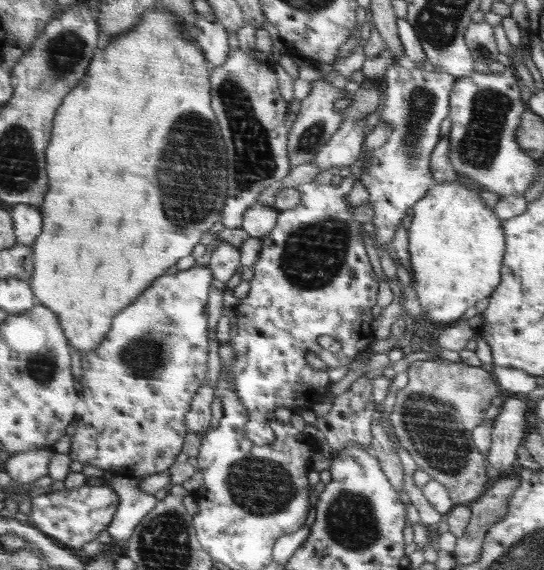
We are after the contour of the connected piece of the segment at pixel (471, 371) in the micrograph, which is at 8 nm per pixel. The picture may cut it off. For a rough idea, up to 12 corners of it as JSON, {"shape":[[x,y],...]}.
{"shape":[[412,357],[390,414],[418,469],[454,506],[488,481],[474,429],[488,371]]}

